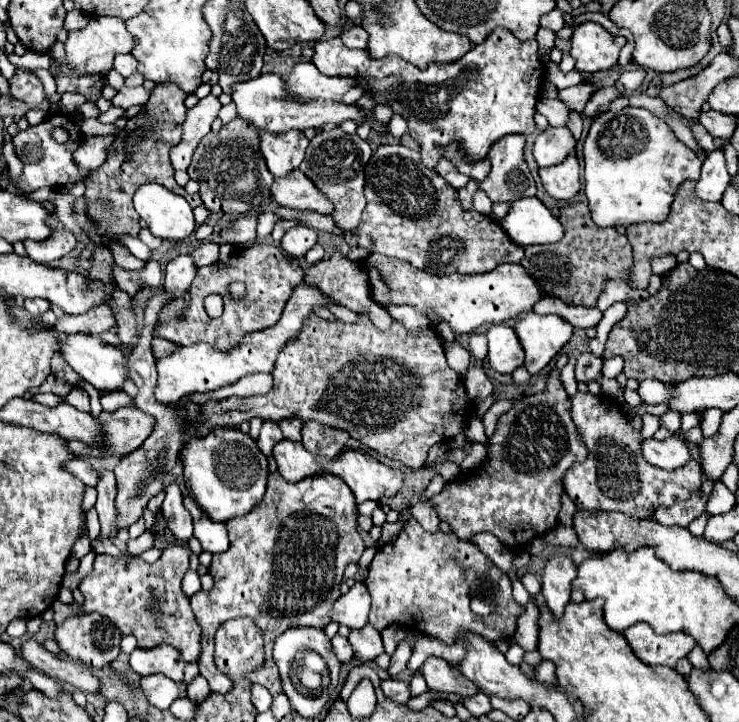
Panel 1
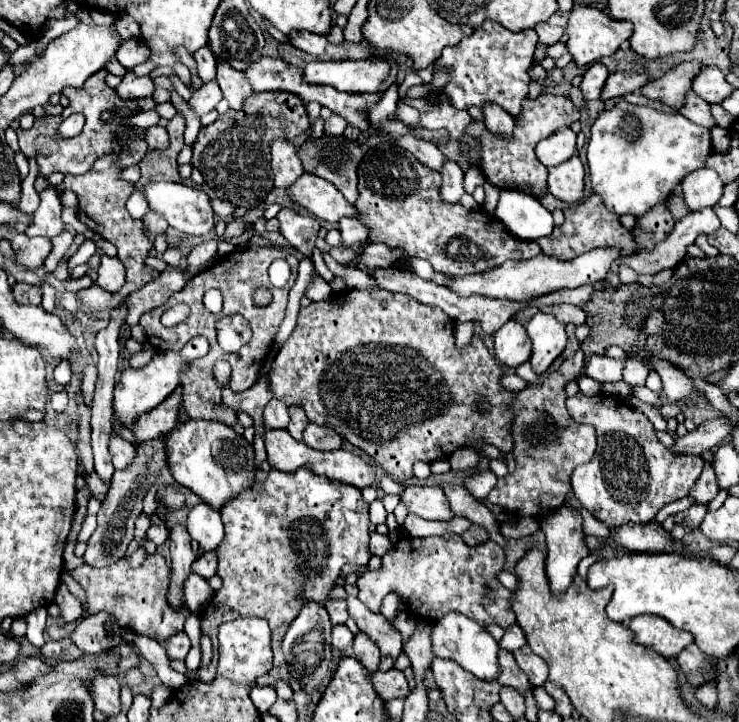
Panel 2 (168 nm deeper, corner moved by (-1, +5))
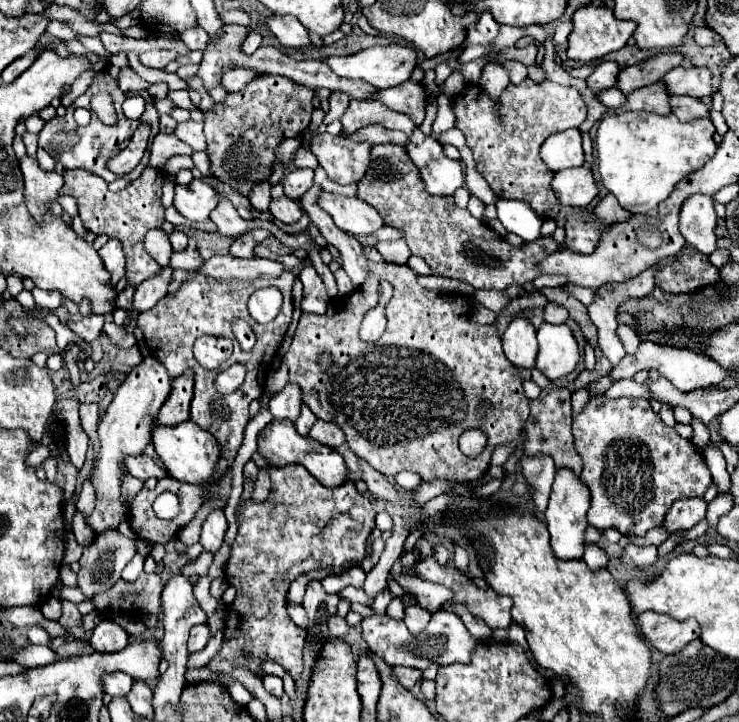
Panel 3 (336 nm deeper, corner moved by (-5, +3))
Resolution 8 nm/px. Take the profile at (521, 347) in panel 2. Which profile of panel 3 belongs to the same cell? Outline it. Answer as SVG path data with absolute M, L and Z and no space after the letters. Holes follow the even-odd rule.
M517 316L503 334L503 350L507 360L517 368L533 368L537 356L537 338L533 324Z

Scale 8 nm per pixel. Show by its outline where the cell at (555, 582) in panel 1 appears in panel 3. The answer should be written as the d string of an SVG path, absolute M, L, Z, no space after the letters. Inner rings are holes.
M559 468L555 470L555 480L553 480L553 490L549 498L549 506L545 512L547 518L547 528L551 534L551 546L553 552L561 560L573 560L583 556L583 542L585 542L585 528L587 528L587 510L589 510L589 490L585 482L579 476L573 476L573 472Z

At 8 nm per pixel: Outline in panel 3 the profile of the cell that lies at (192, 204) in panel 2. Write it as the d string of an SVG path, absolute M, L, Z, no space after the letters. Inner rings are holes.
M193 178L187 186L175 186L175 208L189 220L205 222L209 220L211 210L217 206L217 192L211 184L201 178Z

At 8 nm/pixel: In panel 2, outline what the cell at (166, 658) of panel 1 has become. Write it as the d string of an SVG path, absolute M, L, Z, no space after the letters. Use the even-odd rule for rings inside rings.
M181 632L181 634L175 634L175 636L167 638L165 650L167 650L167 656L171 660L185 660L185 656L189 652L189 638L187 638L187 634Z

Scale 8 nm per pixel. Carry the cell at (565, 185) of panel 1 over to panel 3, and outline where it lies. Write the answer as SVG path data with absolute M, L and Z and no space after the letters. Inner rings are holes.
M589 166L555 172L551 186L561 204L575 206L575 208L585 208L599 194L599 188L595 184Z

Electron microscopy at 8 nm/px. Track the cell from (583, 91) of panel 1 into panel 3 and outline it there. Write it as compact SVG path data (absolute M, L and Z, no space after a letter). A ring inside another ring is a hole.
M601 62L595 72L587 78L587 86L595 92L603 90L603 88L613 88L617 82L617 74L619 74L619 64L615 62Z

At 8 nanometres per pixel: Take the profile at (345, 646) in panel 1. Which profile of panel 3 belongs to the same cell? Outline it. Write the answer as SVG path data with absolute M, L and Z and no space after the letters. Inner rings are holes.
M331 616L327 626L329 626L329 632L331 632L333 638L343 638L347 634L347 630L349 630L349 624L341 616Z

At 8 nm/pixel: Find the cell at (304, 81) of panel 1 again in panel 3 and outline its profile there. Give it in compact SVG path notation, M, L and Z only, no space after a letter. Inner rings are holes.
M389 44L389 46L365 48L357 54L351 54L351 56L331 56L325 62L329 64L329 68L337 76L365 80L377 88L393 88L393 86L399 86L411 78L411 72L417 66L417 52L413 48L407 48L401 44Z

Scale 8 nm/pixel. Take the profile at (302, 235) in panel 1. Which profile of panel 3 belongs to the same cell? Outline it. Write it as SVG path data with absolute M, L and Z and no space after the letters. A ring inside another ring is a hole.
M281 196L279 200L271 200L271 214L283 224L295 224L303 216L303 210L295 200ZM273 204L277 204L277 206L273 206Z

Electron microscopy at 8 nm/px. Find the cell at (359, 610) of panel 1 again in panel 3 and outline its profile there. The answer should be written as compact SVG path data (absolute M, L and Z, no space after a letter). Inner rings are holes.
M437 610L433 614L431 622L427 624L427 628L421 632L421 636L413 636L407 630L403 620L393 620L387 614L363 618L361 628L363 628L363 640L367 642L369 650L375 652L377 656L381 656L391 666L403 664L403 666L413 666L413 668L425 670L431 664L437 664L437 666L447 666L453 662L467 664L471 658L471 652L477 644L477 640L467 632L461 618L449 610Z

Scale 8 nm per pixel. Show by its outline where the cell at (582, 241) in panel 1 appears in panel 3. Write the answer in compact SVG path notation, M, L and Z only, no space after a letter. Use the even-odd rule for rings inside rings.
M587 210L569 214L569 220L565 224L565 230L567 230L565 248L581 254L591 254L599 242L599 234L603 228L605 224L597 222L593 214Z

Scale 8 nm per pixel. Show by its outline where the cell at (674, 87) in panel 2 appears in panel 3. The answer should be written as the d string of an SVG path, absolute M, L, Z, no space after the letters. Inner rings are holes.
M651 84L637 92L627 94L627 102L623 110L645 110L653 114L669 114L669 94L663 84Z

